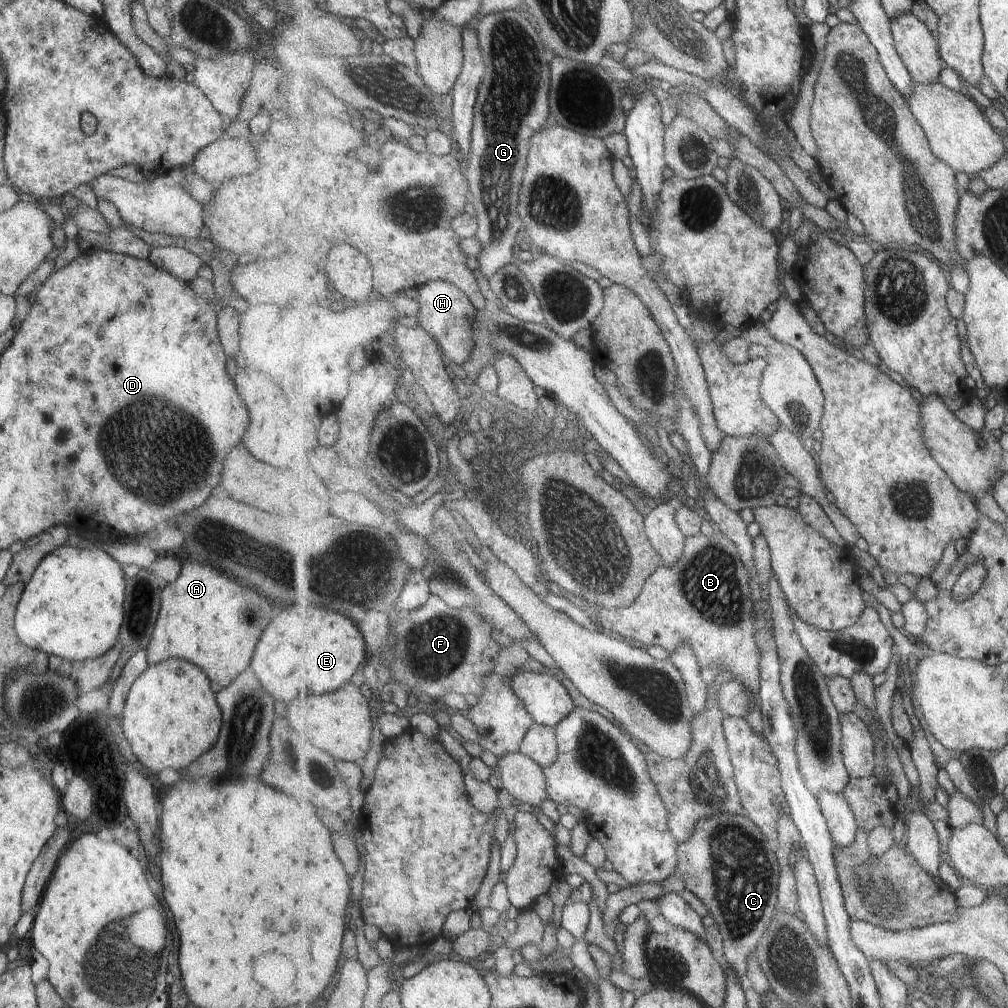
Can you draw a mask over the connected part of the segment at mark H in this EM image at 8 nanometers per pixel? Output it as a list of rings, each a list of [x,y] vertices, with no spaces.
[[[431,281],[418,289],[418,302],[420,311],[417,316],[419,324],[436,339],[443,354],[450,358],[454,364],[463,368],[464,364],[471,360],[476,346],[472,321],[478,315],[479,310],[472,300],[456,284],[449,281]]]

